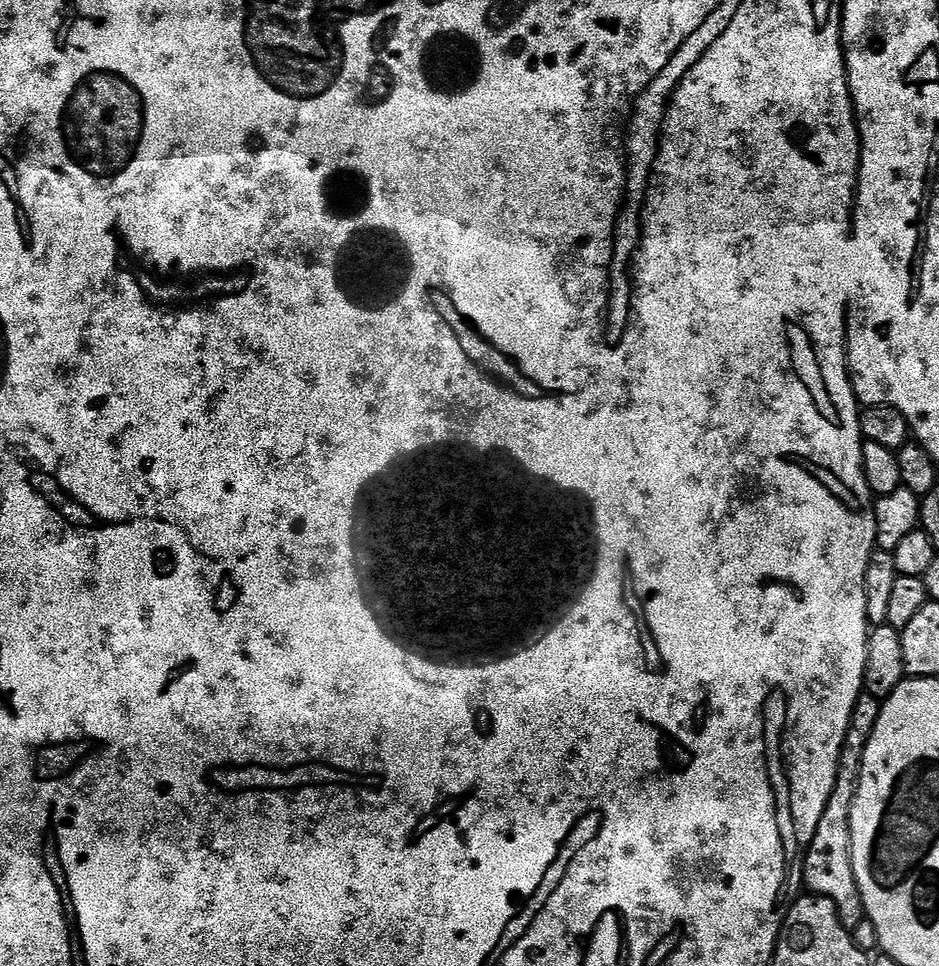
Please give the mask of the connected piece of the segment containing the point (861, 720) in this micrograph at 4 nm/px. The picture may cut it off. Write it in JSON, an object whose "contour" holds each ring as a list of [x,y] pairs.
{"contour":[[[865,691],[861,692],[854,706],[854,714],[850,718],[850,726],[844,739],[844,749],[840,755],[840,765],[834,782],[834,790],[830,794],[830,802],[826,802],[826,810],[822,810],[818,830],[814,830],[814,838],[802,861],[803,887],[813,896],[830,898],[830,902],[834,902],[838,910],[842,926],[849,930],[856,928],[858,922],[866,918],[862,894],[858,890],[858,882],[854,878],[854,866],[852,865],[850,810],[854,802],[856,784],[860,781],[860,767],[864,751],[870,742],[870,734],[874,734],[874,726],[878,726],[881,703],[878,697]]]}

